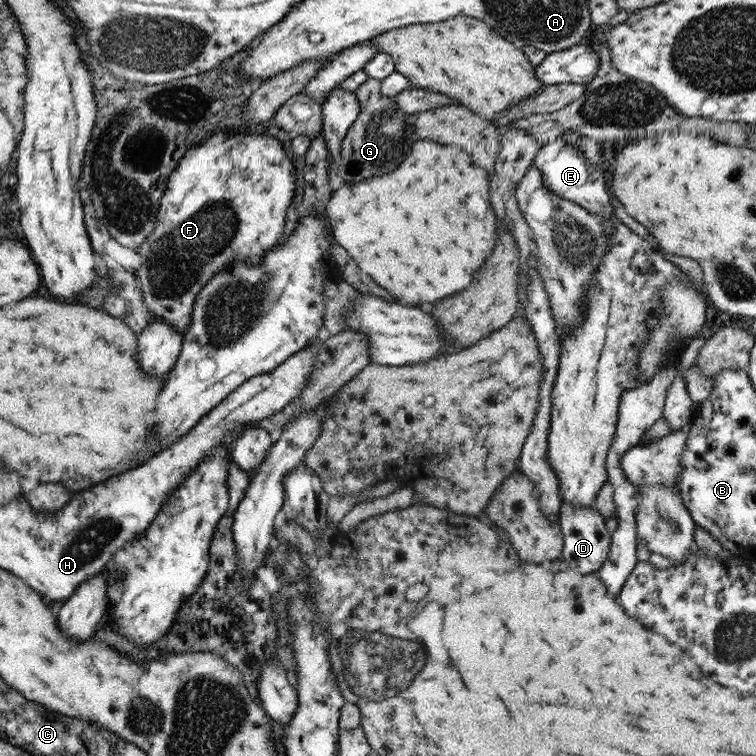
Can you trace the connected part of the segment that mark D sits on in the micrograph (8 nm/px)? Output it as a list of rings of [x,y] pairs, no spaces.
[[[560,500],[558,522],[563,536],[563,546],[559,558],[573,568],[573,572],[585,576],[589,572],[596,572],[607,558],[610,534],[605,528],[605,520],[598,512],[594,502],[589,506],[577,506],[571,502]]]

